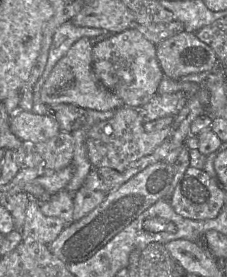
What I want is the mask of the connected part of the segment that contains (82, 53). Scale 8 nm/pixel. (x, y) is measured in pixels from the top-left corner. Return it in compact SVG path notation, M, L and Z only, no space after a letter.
M80 38L58 61L40 91L41 101L45 105L73 104L97 111L117 110L124 105L123 100L104 87L96 77L92 65L93 46L90 38Z

